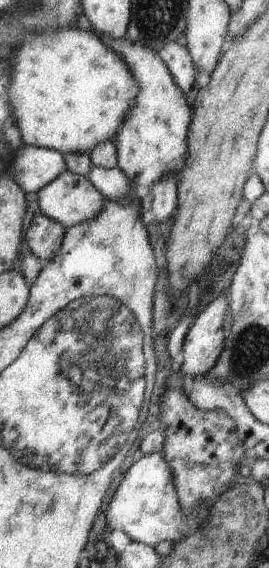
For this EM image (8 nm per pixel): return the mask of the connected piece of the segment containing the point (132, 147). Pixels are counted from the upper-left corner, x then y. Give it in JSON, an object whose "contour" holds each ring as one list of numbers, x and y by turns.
{"contour":[[97,34,97,36,101,42,104,42,126,62,127,68,136,82,132,109,113,138,118,156,117,167,125,173,133,186,139,184,151,186,162,179,163,175,171,173,179,175,188,153,187,135,192,119,184,92,177,86,163,59,151,47,131,39,116,39,101,34]]}

